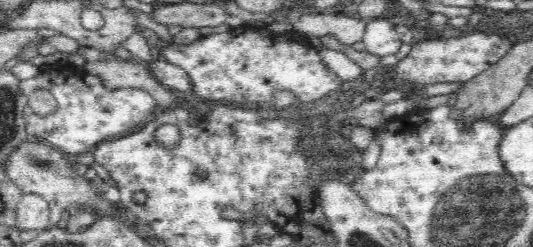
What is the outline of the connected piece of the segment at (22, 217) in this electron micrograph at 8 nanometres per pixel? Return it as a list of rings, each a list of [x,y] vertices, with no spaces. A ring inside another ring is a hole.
[[[37,193],[22,194],[16,209],[16,229],[42,230],[51,217],[49,204]]]

